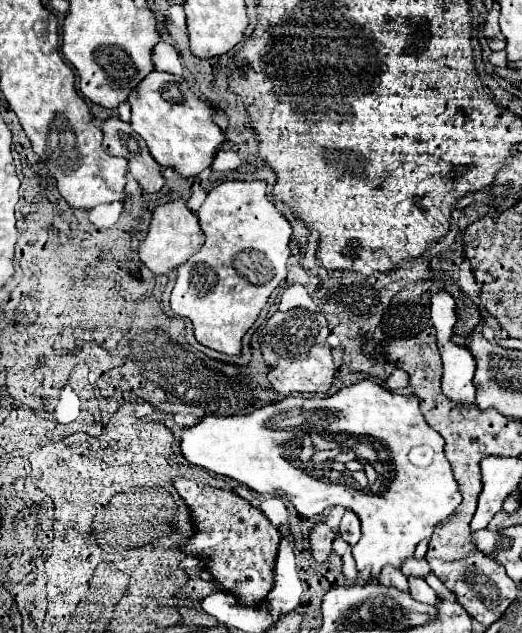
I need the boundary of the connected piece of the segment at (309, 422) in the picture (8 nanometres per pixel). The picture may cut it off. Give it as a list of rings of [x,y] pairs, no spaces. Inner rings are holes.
[[[371,379],[359,381],[355,385],[343,387],[335,395],[329,397],[285,397],[277,403],[265,405],[249,415],[203,415],[195,425],[181,429],[179,439],[181,455],[197,467],[205,467],[217,475],[231,477],[257,493],[279,495],[289,499],[301,517],[317,517],[325,515],[333,505],[341,505],[351,509],[361,519],[361,539],[353,547],[353,557],[357,563],[357,571],[369,571],[373,579],[379,575],[381,567],[395,565],[401,567],[407,557],[413,557],[413,551],[419,541],[429,539],[433,535],[435,525],[441,519],[447,519],[457,505],[461,503],[459,485],[455,483],[451,465],[445,457],[445,441],[443,437],[431,429],[425,417],[419,411],[419,399],[415,395],[399,395],[383,389]],[[323,433],[349,433],[355,437],[371,437],[379,441],[389,451],[389,461],[383,463],[381,471],[381,487],[377,491],[361,491],[345,483],[331,483],[331,479],[319,479],[313,457],[299,457],[299,441],[315,441],[315,437],[323,437]]]

